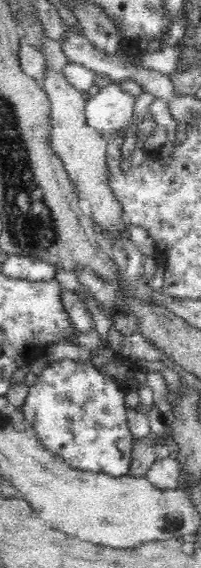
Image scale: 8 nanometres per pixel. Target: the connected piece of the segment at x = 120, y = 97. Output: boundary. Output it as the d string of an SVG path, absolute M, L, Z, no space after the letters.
M110 81L98 94L86 100L85 115L89 126L104 133L125 128L133 118L137 97Z

